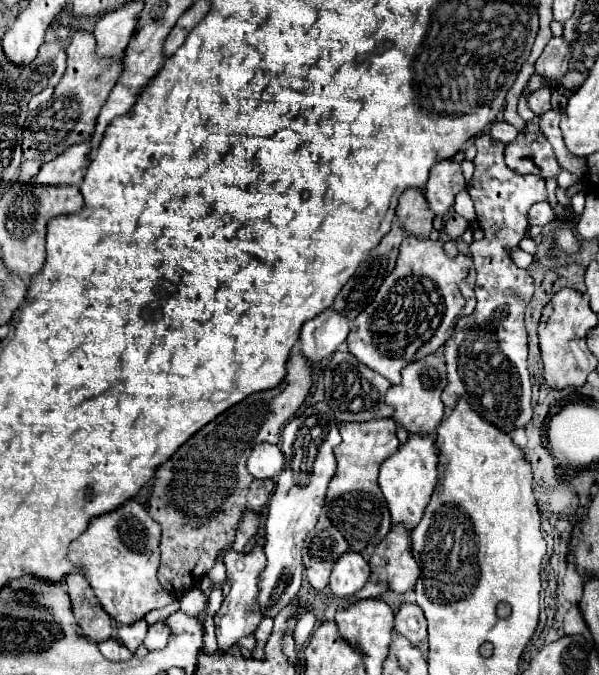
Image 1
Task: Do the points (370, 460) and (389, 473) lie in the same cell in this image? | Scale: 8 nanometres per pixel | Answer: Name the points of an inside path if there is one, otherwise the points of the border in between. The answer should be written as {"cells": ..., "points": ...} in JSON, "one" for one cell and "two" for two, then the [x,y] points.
{"cells":"two","points":[[392,527],[389,508],[378,482],[378,474],[383,461],[394,455],[399,450],[400,445]]}

